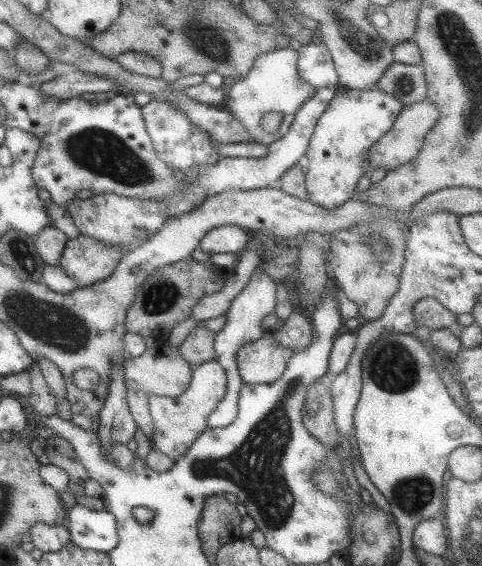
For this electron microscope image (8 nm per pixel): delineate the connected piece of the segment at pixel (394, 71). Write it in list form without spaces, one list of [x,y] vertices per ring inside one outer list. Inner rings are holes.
[[[394,62],[388,65],[382,77],[374,82],[373,89],[394,96],[403,107],[418,103],[426,96],[423,66]]]

